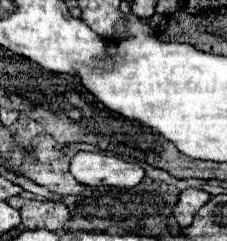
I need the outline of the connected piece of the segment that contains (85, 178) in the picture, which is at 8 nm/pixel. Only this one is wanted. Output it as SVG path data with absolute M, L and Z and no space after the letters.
M77 153L71 161L73 177L89 187L135 187L145 177L145 171L139 163L129 163L119 157L101 155L101 153Z

